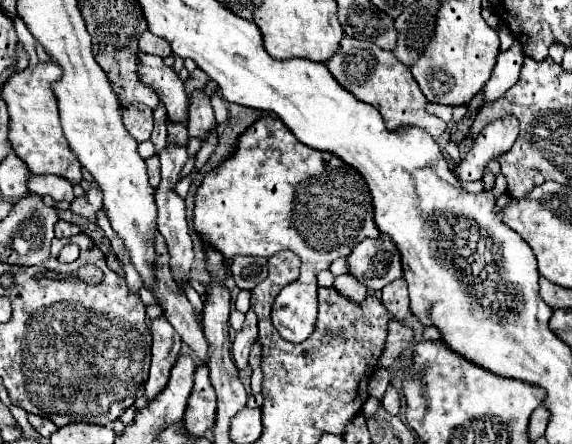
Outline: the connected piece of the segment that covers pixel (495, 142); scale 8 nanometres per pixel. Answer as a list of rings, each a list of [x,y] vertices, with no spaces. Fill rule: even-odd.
[[[513,115],[491,121],[475,139],[467,157],[457,165],[455,173],[461,181],[477,181],[483,177],[487,163],[509,151],[519,135],[519,121]]]

